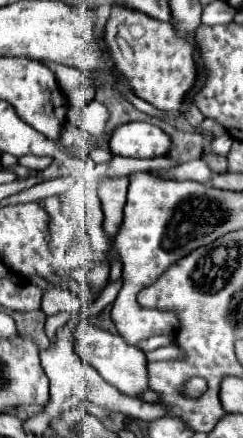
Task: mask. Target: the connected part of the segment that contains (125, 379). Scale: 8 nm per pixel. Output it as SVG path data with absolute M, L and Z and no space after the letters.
M83 325L77 331L77 351L83 357L85 363L89 363L93 369L97 369L97 373L111 383L113 387L117 387L121 393L139 399L141 393L149 391L149 377L147 377L147 359L145 353L129 343L123 341L123 337L119 335L111 335L103 329L97 329L93 325Z

